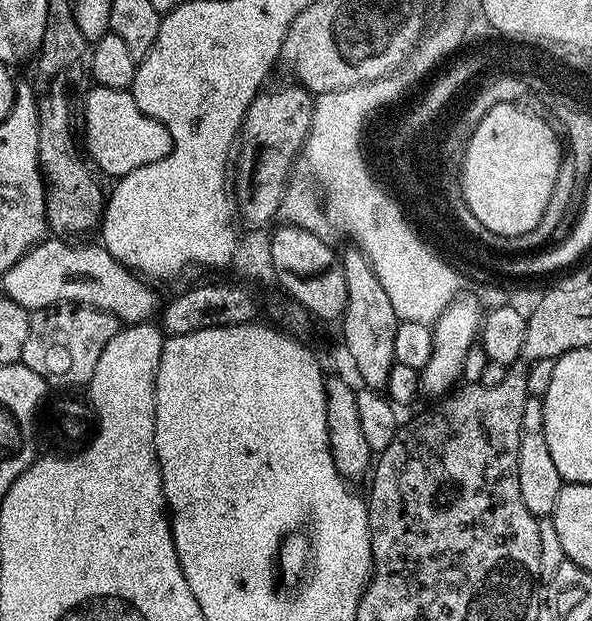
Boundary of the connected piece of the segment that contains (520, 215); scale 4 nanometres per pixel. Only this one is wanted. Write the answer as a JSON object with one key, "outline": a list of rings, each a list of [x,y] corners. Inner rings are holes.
{"outline":[[[513,102],[498,104],[487,111],[468,141],[460,178],[462,200],[467,203],[476,221],[492,233],[506,235],[507,238],[516,238],[535,229],[540,217],[544,216],[564,158],[559,132],[542,115],[529,115],[525,109],[525,106]]]}

